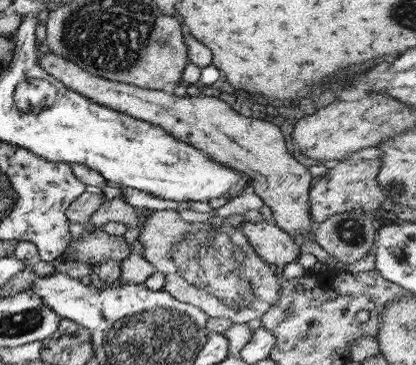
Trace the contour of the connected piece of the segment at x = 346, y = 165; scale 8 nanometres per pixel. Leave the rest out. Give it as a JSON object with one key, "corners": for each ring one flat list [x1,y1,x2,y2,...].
{"corners":[[347,159,328,170,318,181,313,182,308,191,308,209,311,222,317,226,333,214,357,210,370,216,380,207,389,207,390,203,386,194,377,186,375,180,379,173,379,167,381,167,379,159]]}

